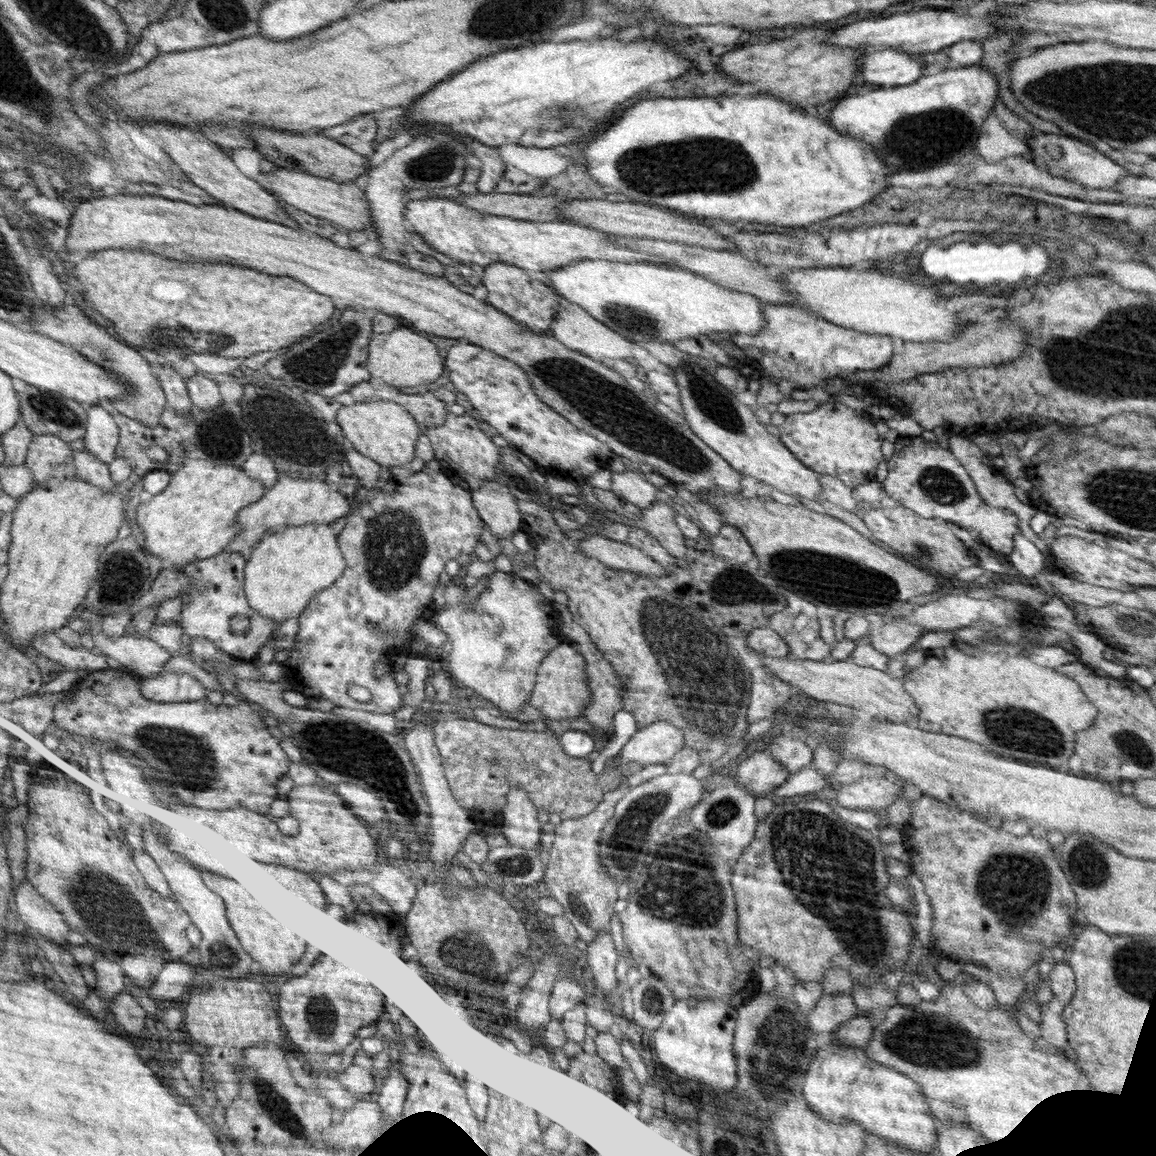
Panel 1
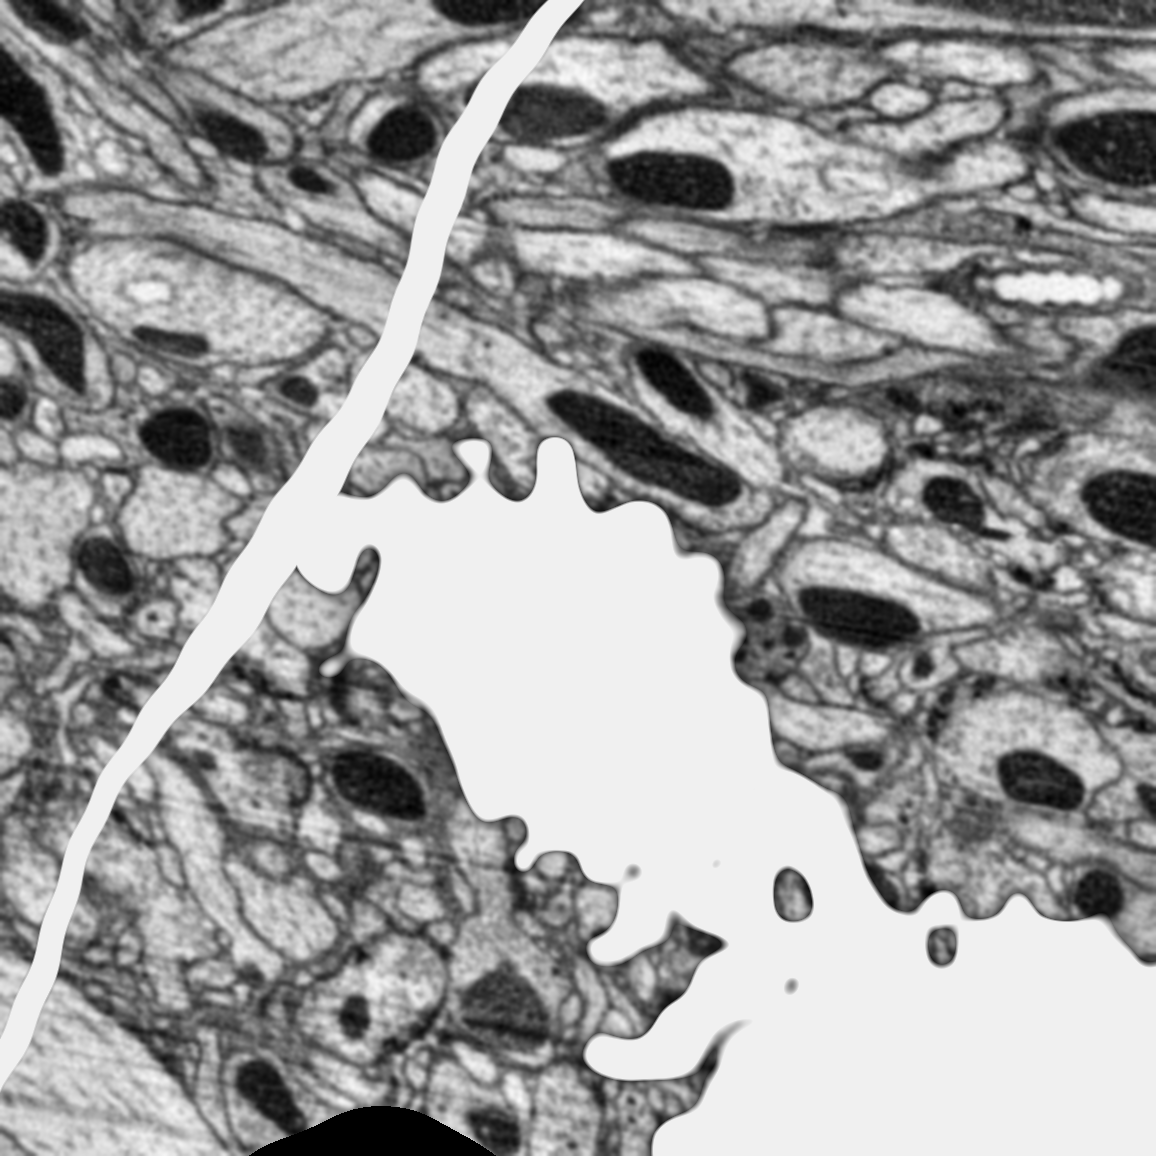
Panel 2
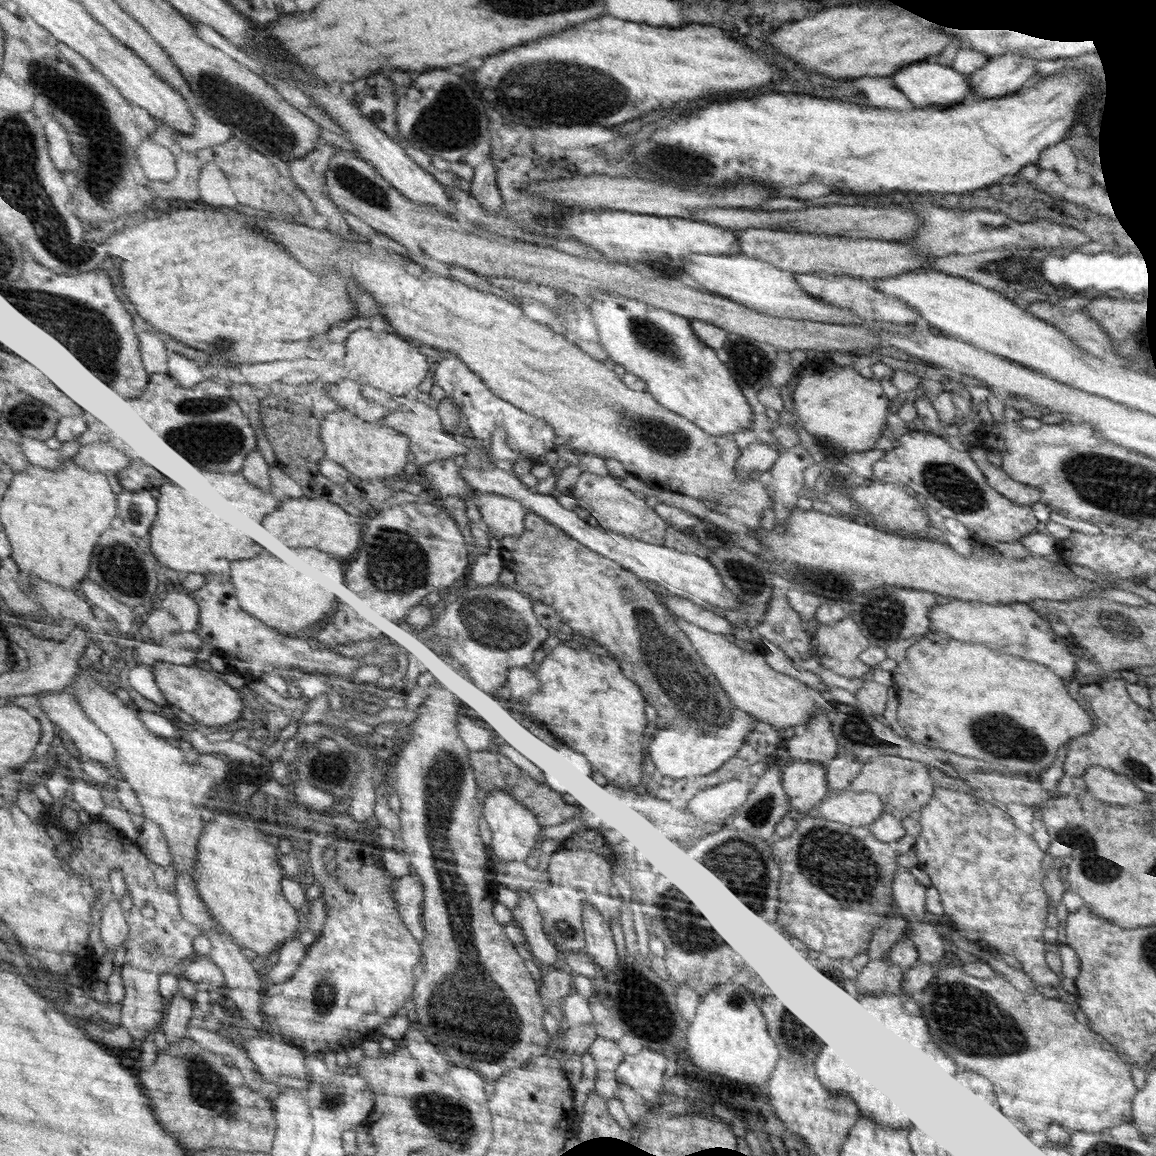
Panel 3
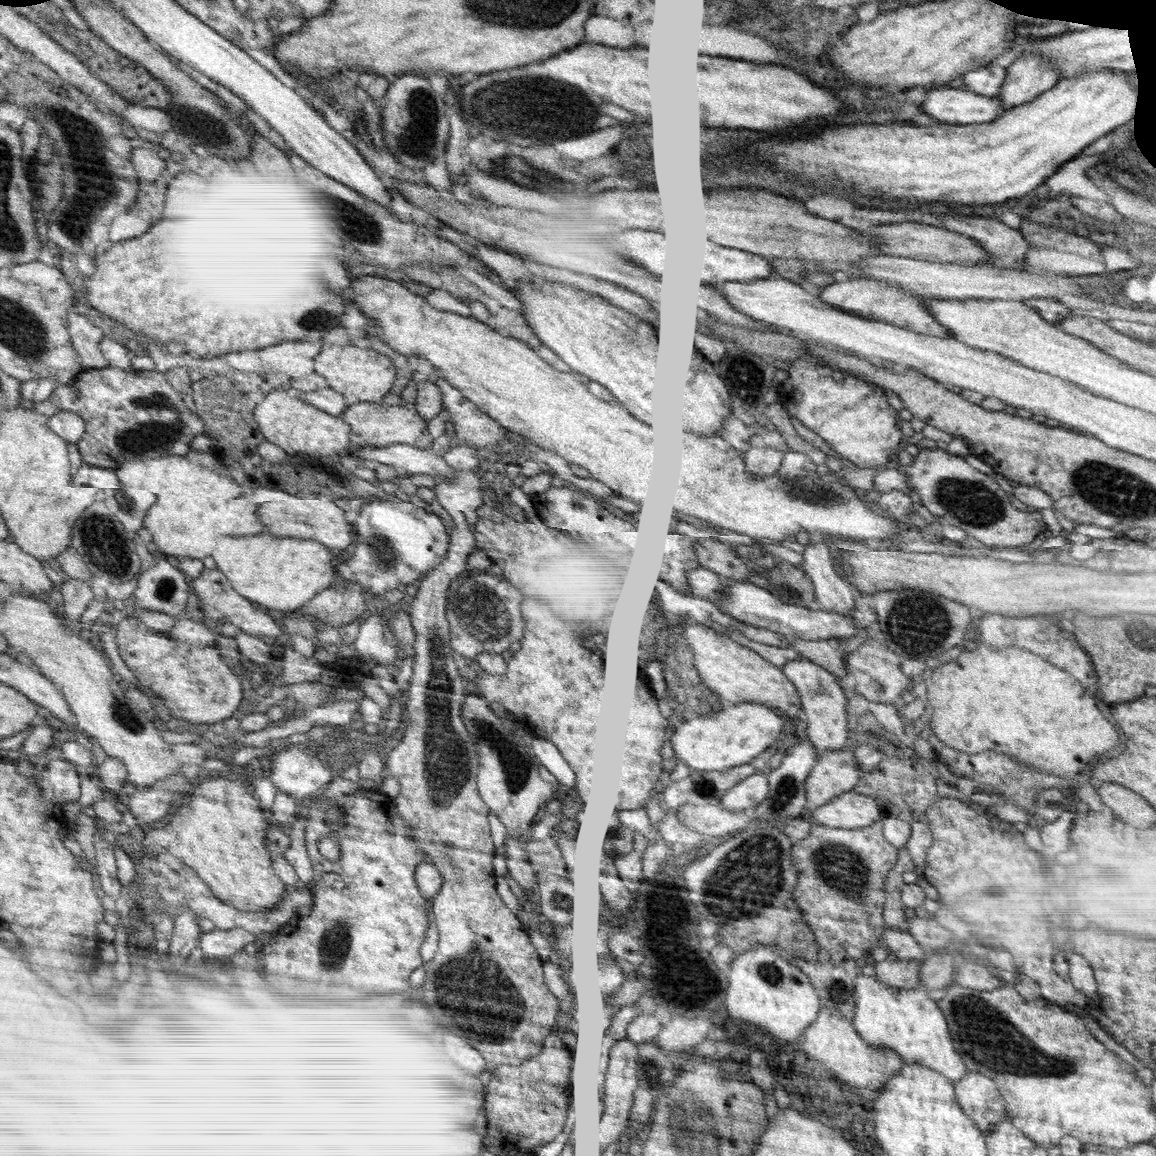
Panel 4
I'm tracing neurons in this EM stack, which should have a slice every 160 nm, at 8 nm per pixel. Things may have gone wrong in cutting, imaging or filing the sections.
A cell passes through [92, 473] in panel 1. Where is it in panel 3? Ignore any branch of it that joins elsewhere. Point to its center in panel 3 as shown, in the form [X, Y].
[39, 455]

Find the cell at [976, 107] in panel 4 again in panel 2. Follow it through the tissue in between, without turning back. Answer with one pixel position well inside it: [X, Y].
[897, 101]

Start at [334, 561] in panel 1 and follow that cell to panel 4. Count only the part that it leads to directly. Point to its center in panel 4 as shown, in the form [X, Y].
[282, 575]

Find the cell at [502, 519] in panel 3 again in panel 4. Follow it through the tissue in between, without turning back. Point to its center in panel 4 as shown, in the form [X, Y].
[461, 496]

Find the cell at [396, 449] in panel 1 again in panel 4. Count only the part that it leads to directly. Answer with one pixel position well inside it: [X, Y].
[284, 418]

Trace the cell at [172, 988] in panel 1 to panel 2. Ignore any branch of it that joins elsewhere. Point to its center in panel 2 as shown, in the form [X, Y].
[218, 973]

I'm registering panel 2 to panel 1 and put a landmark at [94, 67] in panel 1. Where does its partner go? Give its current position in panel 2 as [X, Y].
[68, 59]

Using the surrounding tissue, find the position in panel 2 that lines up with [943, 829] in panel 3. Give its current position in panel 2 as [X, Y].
[949, 855]

